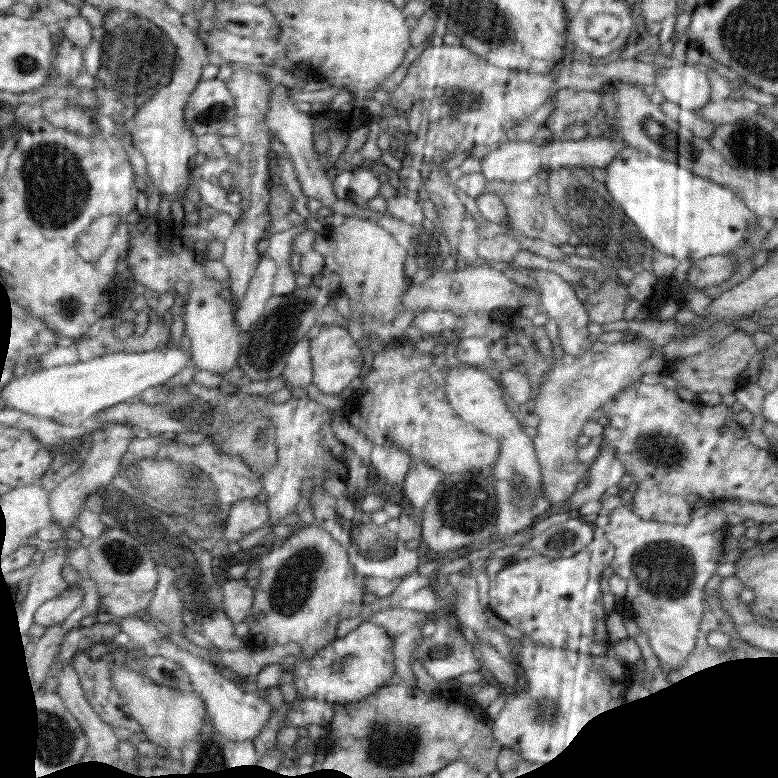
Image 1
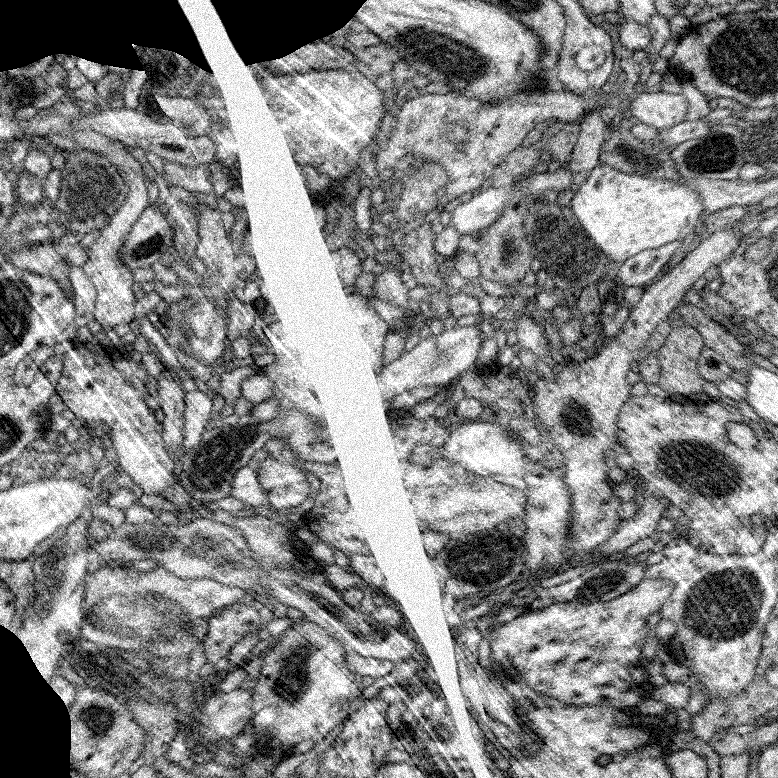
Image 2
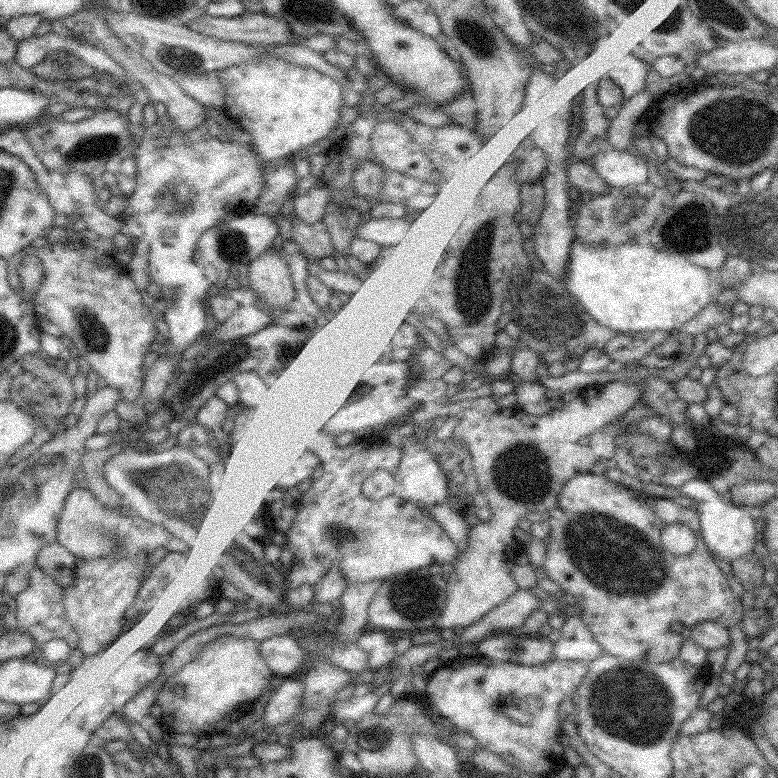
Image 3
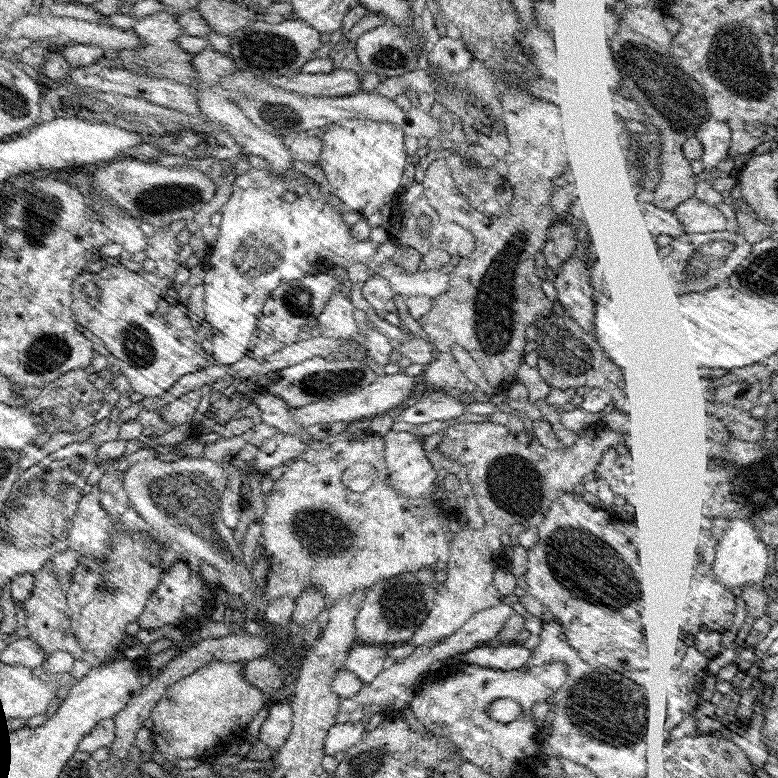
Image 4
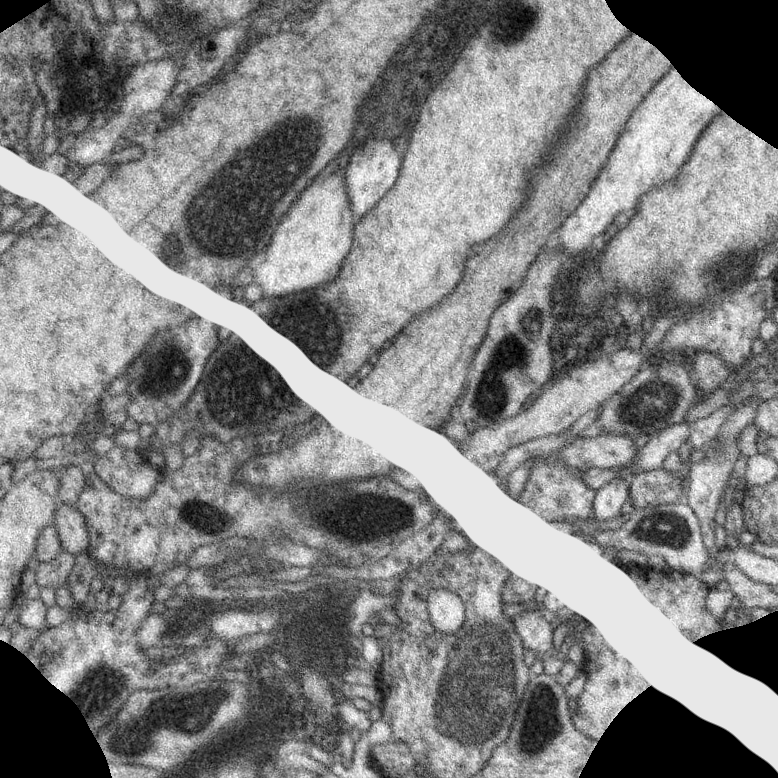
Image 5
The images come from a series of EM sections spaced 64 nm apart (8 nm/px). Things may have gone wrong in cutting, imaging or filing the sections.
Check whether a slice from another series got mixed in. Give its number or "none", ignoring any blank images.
5

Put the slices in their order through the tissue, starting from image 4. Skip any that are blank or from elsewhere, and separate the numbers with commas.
4, 3, 2, 1

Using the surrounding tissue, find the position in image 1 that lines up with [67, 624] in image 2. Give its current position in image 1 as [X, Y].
[109, 477]

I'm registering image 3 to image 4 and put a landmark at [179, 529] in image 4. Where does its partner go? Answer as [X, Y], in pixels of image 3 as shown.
[173, 519]

